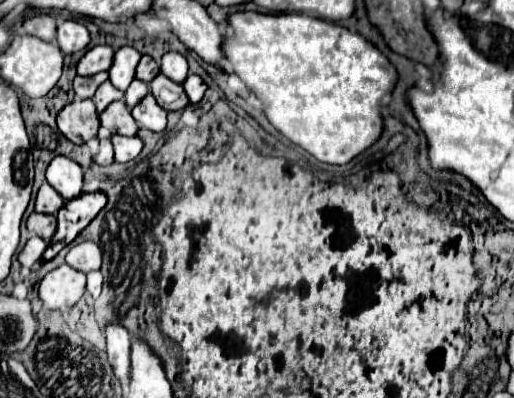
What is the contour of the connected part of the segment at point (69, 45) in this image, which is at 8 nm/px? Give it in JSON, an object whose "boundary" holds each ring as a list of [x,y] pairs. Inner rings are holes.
{"boundary":[[[65,20],[57,26],[57,44],[61,48],[61,52],[65,54],[73,54],[83,50],[89,44],[89,32],[83,24],[75,22],[75,20]]]}

